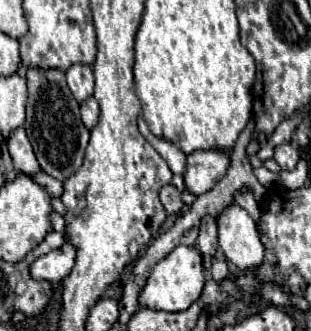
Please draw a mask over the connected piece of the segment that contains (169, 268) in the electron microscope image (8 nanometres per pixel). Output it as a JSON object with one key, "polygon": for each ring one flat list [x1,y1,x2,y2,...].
{"polygon":[[180,245,168,257,164,257,160,263,156,263,152,273,148,275,146,285,142,287,142,291,138,295,138,303,140,303,140,307,152,309,152,311,168,311,168,313,186,311,200,299,204,283,206,283,206,277,202,271,202,257,200,257,198,249]]}

